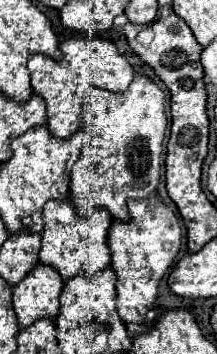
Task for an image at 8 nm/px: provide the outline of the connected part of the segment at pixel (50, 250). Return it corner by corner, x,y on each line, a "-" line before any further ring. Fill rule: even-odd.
72,199
66,201
48,201
44,205
44,231
42,231
42,249
40,263
54,267
64,281
80,273
98,273
110,267
110,249
108,249
108,229
112,217
98,209
90,217
78,217

